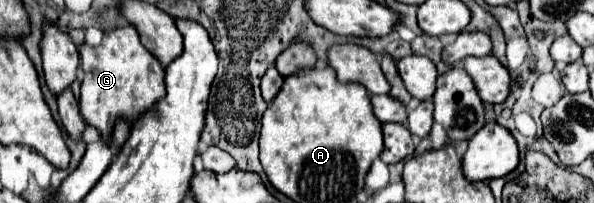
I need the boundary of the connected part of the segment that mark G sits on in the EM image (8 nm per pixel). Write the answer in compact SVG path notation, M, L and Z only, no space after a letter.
M122 26L112 32L104 32L100 46L94 48L84 42L78 48L78 52L80 52L80 60L82 60L82 70L84 70L84 80L80 86L80 112L86 120L86 124L96 126L104 138L110 136L116 118L122 116L122 118L128 118L130 122L134 122L142 112L146 112L156 100L160 100L164 96L164 68L154 58L154 54L150 54L142 46L140 36L134 30L134 26Z

